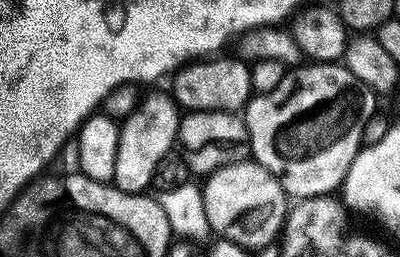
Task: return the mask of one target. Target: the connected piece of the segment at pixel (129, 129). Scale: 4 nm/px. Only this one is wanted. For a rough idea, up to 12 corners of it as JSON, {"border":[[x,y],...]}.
{"border":[[148,95],[120,123],[112,183],[144,193],[177,146],[181,108]]}

